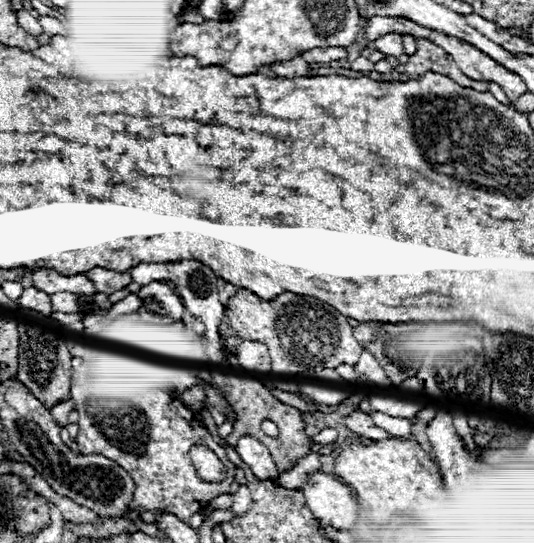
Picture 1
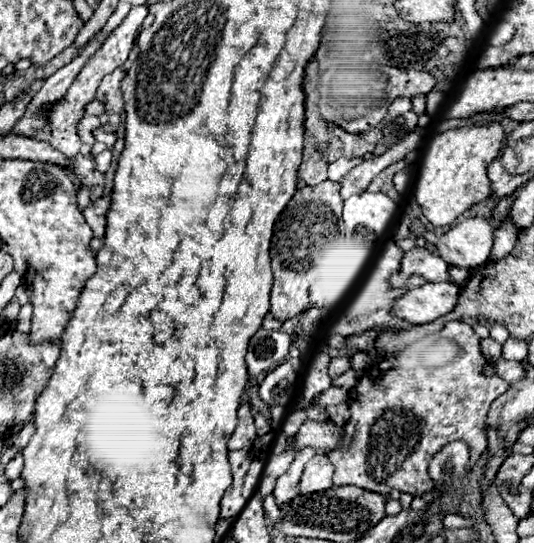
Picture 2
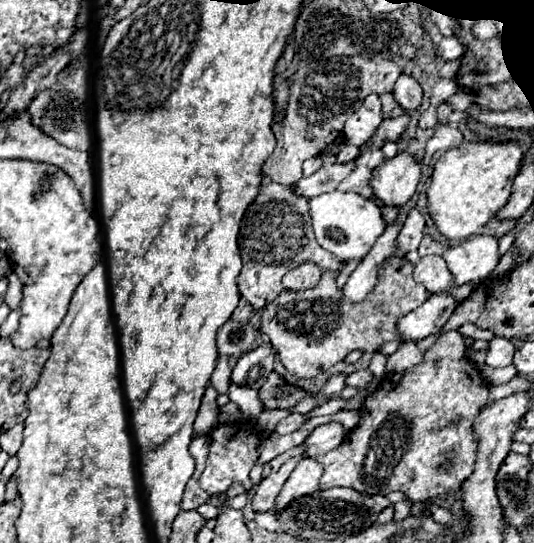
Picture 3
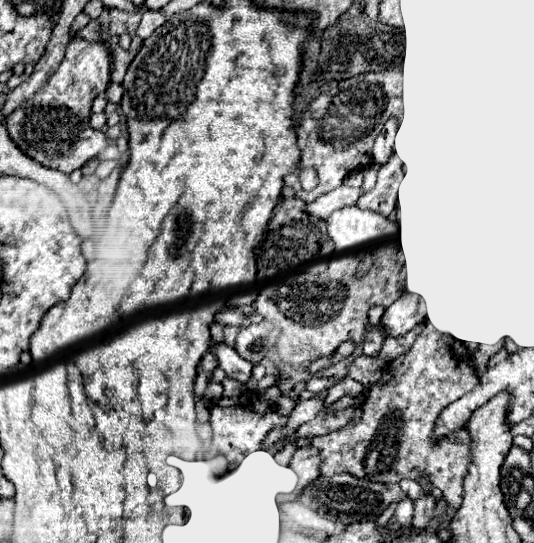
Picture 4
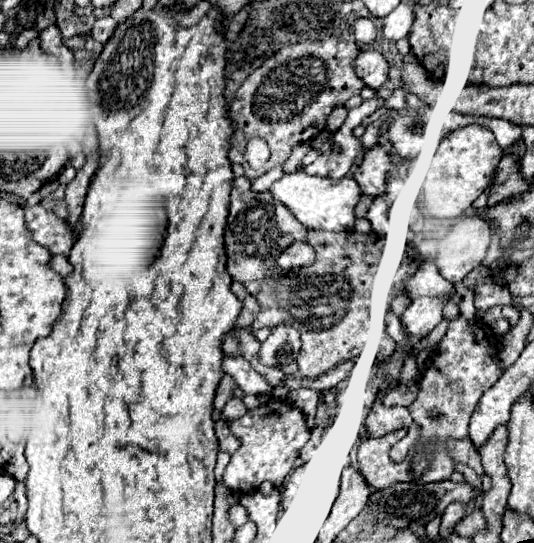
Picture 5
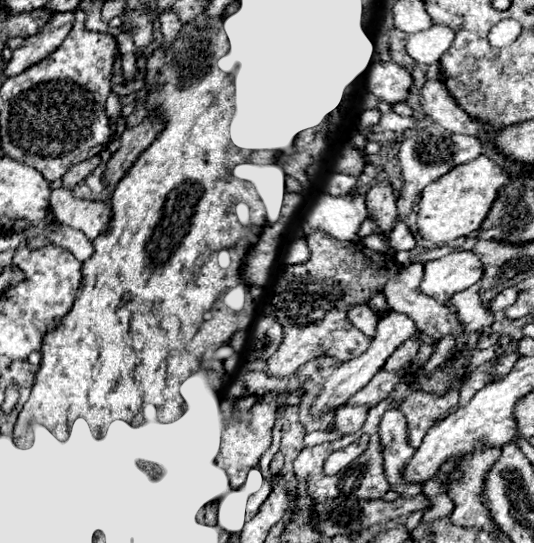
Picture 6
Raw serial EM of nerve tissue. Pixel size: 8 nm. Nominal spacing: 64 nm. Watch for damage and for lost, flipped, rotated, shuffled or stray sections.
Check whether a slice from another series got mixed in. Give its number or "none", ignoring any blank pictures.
none

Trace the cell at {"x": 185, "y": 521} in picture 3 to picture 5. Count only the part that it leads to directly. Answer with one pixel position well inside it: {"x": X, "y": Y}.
{"x": 239, "y": 516}

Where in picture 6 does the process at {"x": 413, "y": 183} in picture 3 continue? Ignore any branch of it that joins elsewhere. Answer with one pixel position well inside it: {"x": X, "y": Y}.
{"x": 381, "y": 198}

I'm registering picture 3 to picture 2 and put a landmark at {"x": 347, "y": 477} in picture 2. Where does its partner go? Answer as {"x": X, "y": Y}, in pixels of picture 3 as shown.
{"x": 341, "y": 478}

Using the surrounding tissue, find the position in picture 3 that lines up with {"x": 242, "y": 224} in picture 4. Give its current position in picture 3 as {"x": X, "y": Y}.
{"x": 221, "y": 208}

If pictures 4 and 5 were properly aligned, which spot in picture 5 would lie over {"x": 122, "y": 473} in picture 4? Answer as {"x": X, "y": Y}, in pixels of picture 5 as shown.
{"x": 143, "y": 503}

